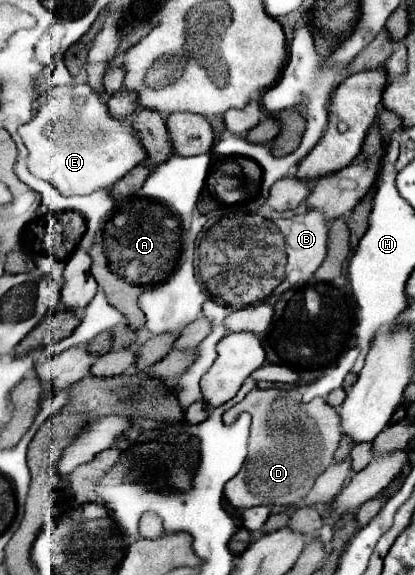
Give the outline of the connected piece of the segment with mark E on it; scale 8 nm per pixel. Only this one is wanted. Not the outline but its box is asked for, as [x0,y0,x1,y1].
[19,82,147,196]

